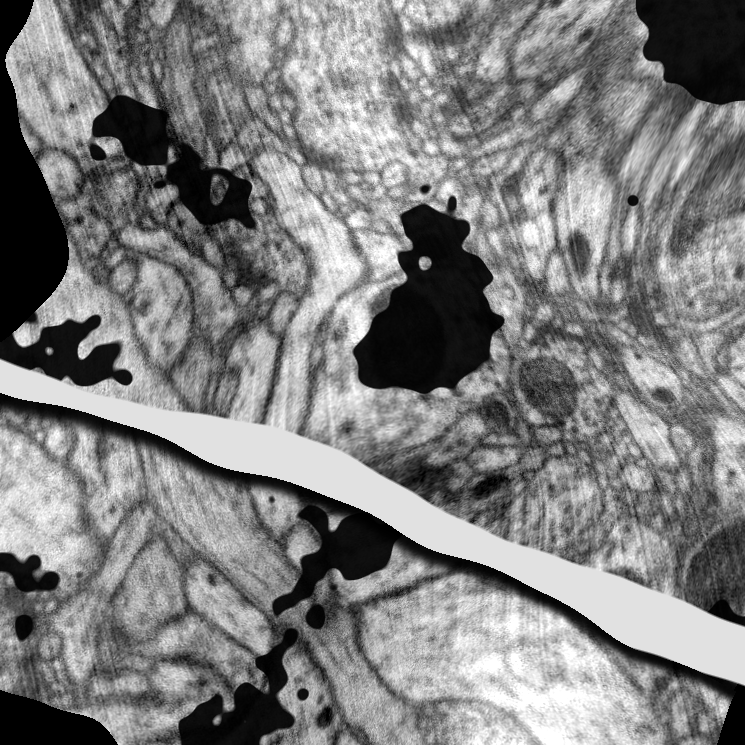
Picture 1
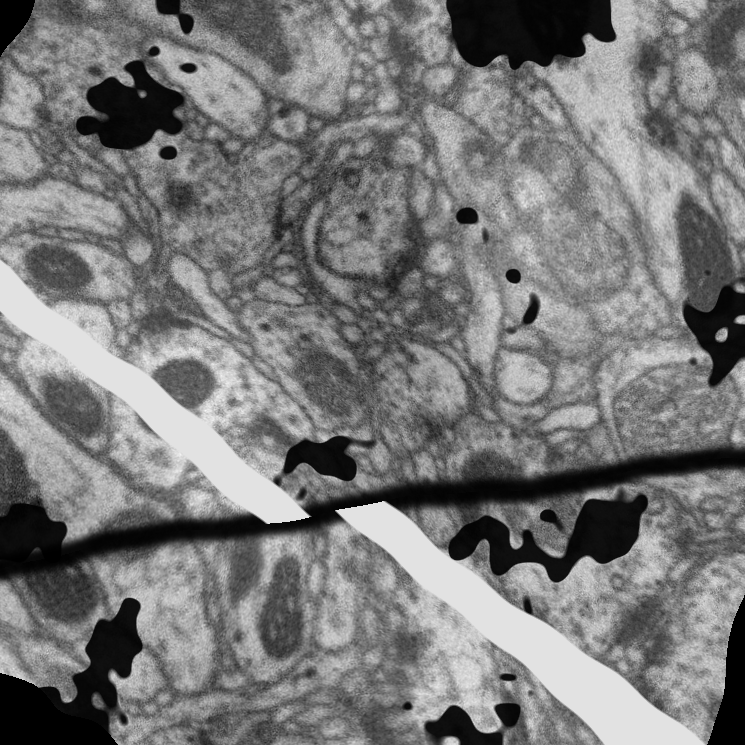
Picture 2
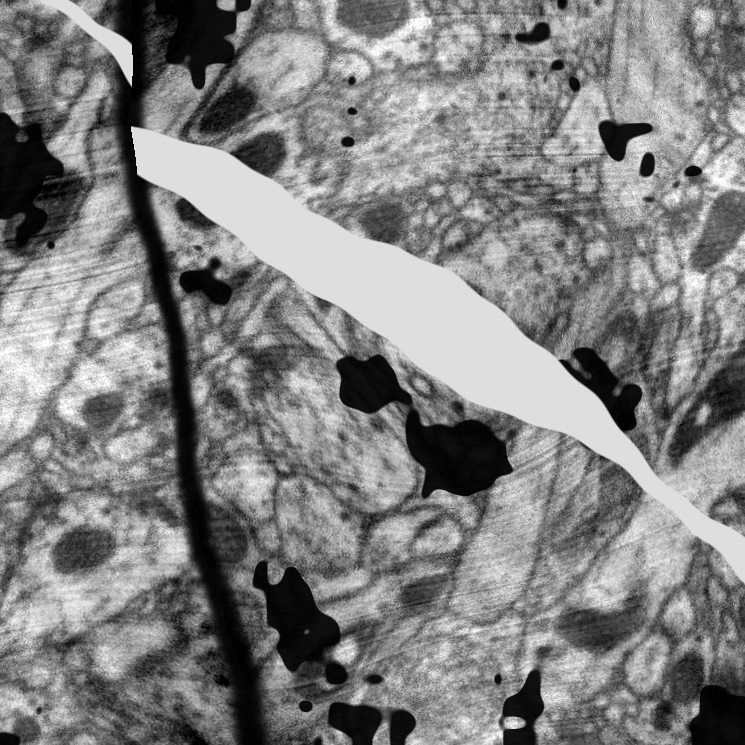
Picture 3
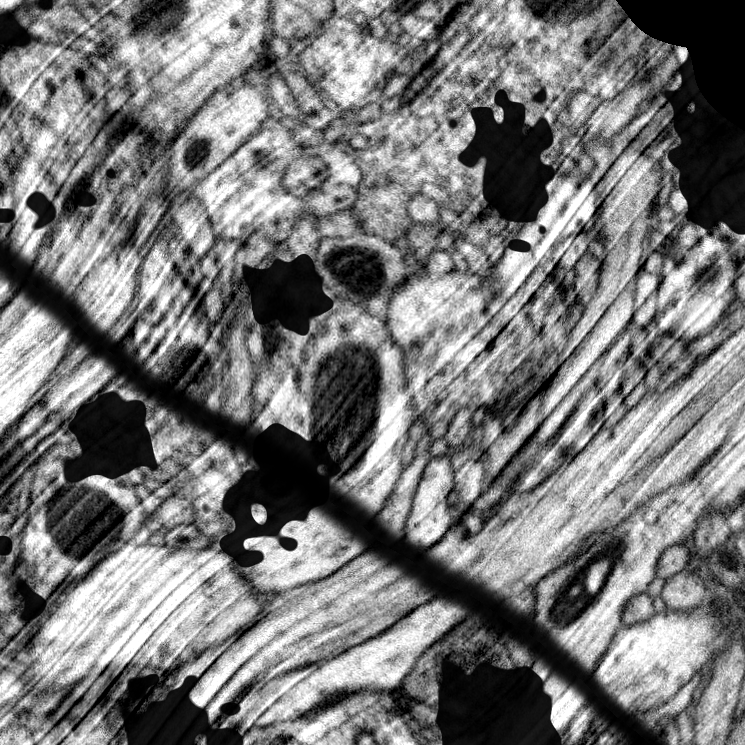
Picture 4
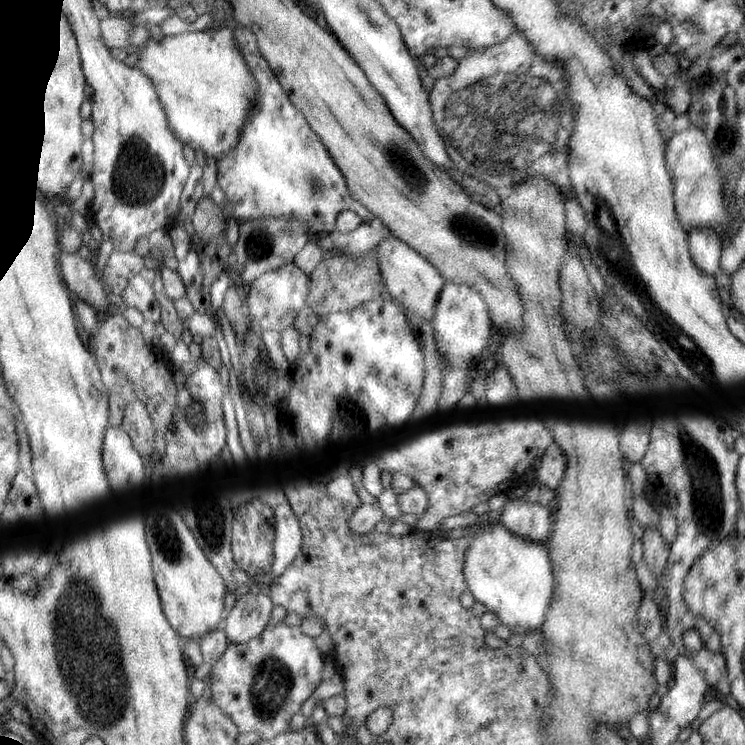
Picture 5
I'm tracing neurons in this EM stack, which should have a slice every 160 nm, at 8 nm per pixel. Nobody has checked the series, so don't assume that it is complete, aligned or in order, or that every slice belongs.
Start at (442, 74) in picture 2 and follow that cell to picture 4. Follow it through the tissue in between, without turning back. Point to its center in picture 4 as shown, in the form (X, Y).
(647, 288)

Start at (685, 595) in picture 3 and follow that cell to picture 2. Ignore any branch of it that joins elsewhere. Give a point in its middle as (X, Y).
(738, 215)

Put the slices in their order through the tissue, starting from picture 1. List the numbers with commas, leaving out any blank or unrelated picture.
1, 4, 5, 3, 2

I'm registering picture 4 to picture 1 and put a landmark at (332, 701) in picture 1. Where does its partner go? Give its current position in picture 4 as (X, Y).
(308, 663)

